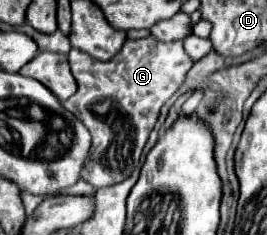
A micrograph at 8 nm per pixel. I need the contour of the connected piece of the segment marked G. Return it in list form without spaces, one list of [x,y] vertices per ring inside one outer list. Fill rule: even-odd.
[[[149,36],[127,40],[121,52],[109,62],[99,62],[73,48],[69,52],[69,64],[79,88],[63,102],[63,108],[75,114],[91,132],[91,156],[87,156],[81,176],[97,190],[119,184],[139,166],[141,150],[163,104],[185,82],[193,62],[189,62],[189,56],[183,50],[183,42],[161,42],[155,36]]]

